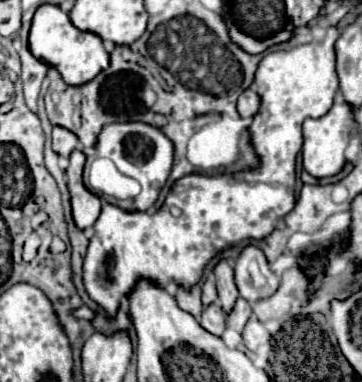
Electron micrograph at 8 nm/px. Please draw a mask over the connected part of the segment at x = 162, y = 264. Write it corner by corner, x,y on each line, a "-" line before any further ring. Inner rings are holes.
328,27
324,41
320,43
308,43
294,47
290,51
276,51
268,53
256,71
254,85
258,85
258,93
262,97
260,111
256,113
250,133
252,133
252,145
256,147
256,153
260,157
260,165
250,171
242,173
228,173
228,175
196,175
190,173
182,179
178,179
164,205
158,213
142,213
142,211
126,211
118,205
104,203
102,213
98,221
94,223
96,235
90,239
90,247
84,259
84,285
88,295
104,307
110,315
116,313
120,301
124,295
128,295
128,289
140,279
140,277
152,277
160,287
166,287
168,281
174,281
182,287
192,287
198,283
204,265
220,253
230,243
240,241
258,241
276,229
278,221
292,211
294,207
294,195
290,193
290,185
294,183
294,167
296,167
296,155
302,149
302,121
304,117
322,117
332,107
334,93
338,91
338,75
336,75
336,51
334,43
340,37
338,27

